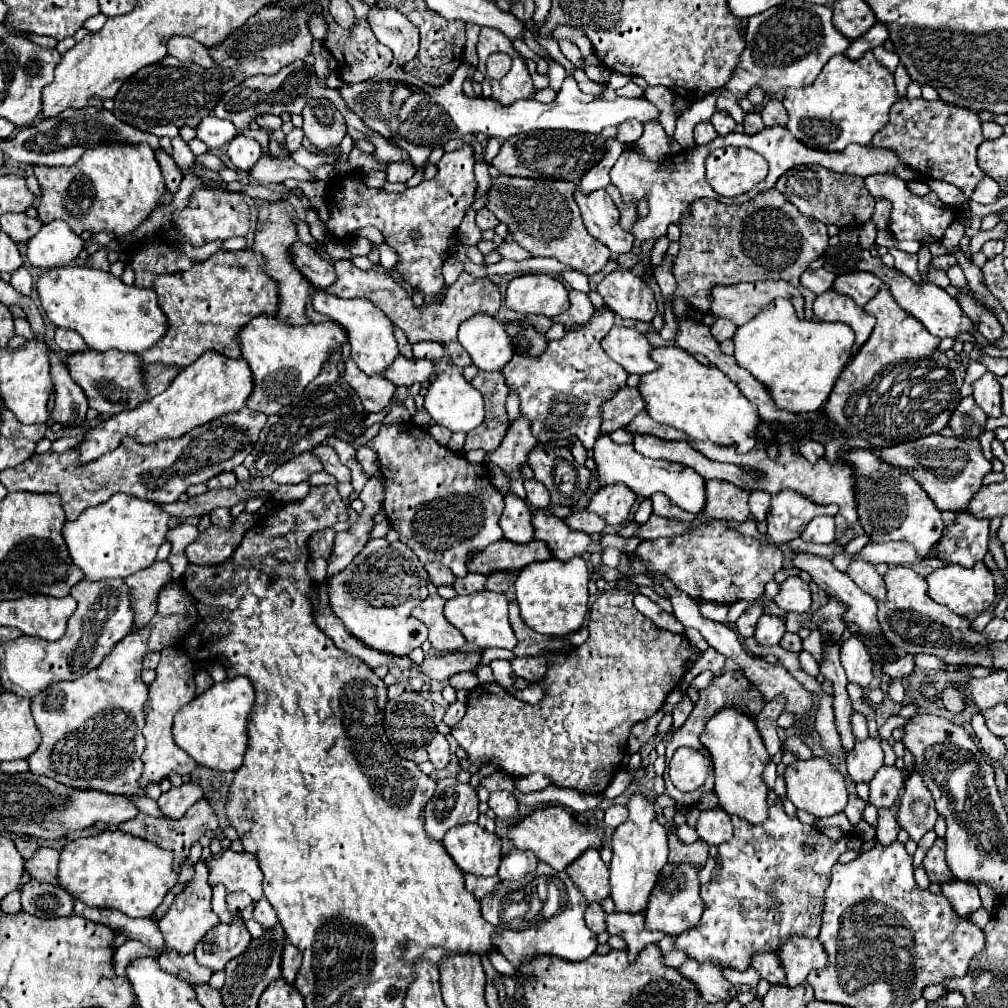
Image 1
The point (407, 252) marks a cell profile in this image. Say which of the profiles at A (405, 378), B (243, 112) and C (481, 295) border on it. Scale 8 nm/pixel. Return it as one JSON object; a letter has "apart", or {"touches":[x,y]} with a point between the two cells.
{"A":"apart","B":"apart","C":{"touches":[435,302]}}

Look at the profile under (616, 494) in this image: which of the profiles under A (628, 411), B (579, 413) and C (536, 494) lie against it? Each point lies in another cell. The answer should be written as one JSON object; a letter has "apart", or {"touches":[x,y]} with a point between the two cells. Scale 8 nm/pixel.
{"A":"apart","B":"apart","C":"apart"}

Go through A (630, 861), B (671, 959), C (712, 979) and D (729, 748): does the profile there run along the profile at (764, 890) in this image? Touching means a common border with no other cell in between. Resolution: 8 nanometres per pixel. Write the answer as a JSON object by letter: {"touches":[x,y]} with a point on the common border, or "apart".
{"A":"apart","B":{"touches":[683,952]},"C":{"touches":[705,961]},"D":{"touches":[752,822]}}

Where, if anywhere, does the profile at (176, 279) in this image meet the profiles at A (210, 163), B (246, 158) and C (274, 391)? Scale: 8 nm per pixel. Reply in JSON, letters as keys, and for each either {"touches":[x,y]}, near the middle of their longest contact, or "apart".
{"A":"apart","B":"apart","C":{"touches":[243,326]}}

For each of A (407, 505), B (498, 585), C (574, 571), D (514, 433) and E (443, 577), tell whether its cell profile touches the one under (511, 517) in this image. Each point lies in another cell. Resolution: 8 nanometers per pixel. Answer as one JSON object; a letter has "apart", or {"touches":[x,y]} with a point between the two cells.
{"A":{"touches":[501,515]},"B":"apart","C":"apart","D":{"touches":[517,495]},"E":"apart"}

